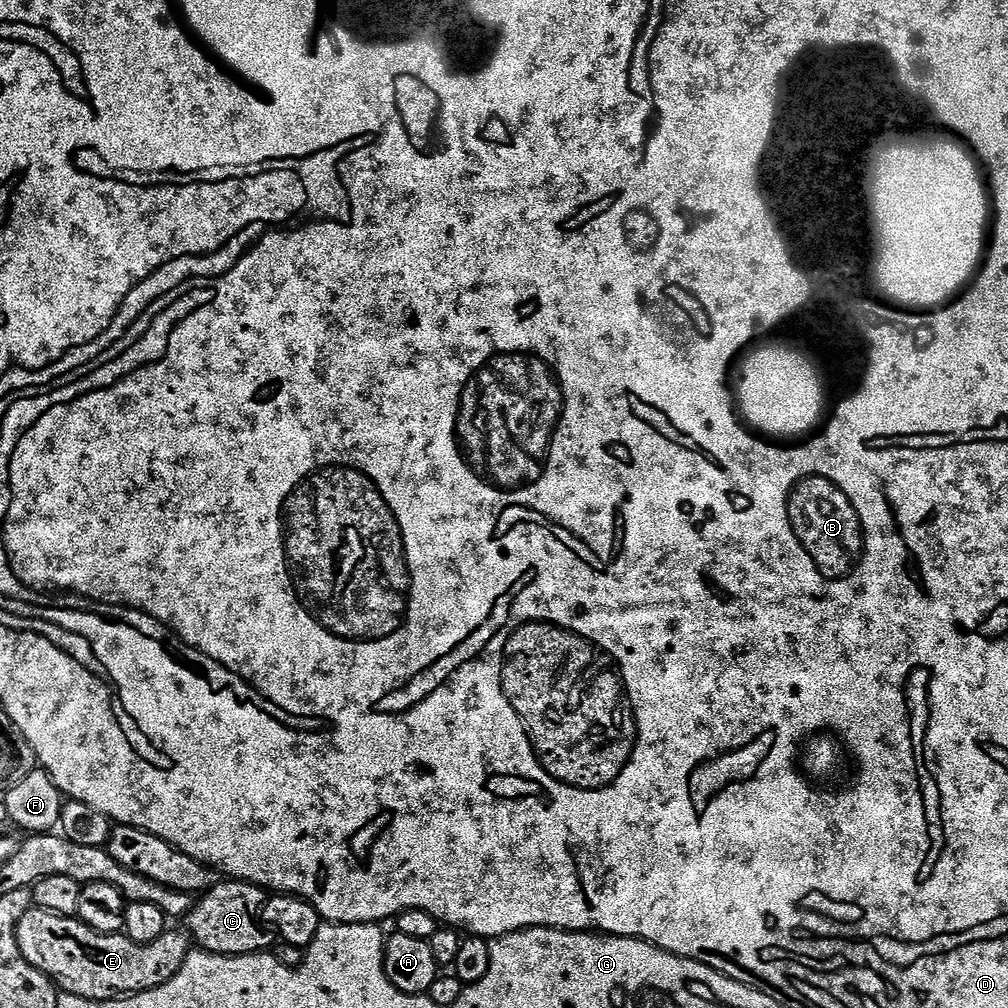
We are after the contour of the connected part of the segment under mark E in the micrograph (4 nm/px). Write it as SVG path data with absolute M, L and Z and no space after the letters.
M35 906L29 908L28 913L17 922L16 937L18 946L22 950L22 958L26 958L26 962L30 962L30 966L42 970L42 974L50 977L53 984L59 986L64 992L73 992L75 996L91 1000L111 1000L114 994L143 992L146 988L155 987L157 984L169 980L180 969L190 951L190 937L184 930L180 930L180 932L166 930L153 944L139 944L119 932L102 934L98 930L86 926L75 916L63 916Z

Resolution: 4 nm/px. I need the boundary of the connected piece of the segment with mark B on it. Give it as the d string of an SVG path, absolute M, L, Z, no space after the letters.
M808 474L795 478L787 488L785 517L790 518L794 534L810 554L810 562L830 584L844 584L859 570L868 557L869 545L866 530L858 518L856 504L842 494L839 481L823 474Z

